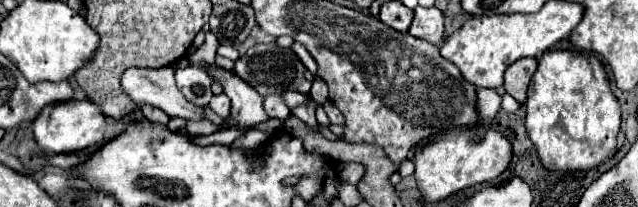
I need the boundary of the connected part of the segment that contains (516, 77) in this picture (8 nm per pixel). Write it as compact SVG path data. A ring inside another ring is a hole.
M521 58L521 60L513 62L505 72L503 86L515 100L519 100L519 104L523 104L527 100L527 88L535 74L535 68L537 68L535 58Z

